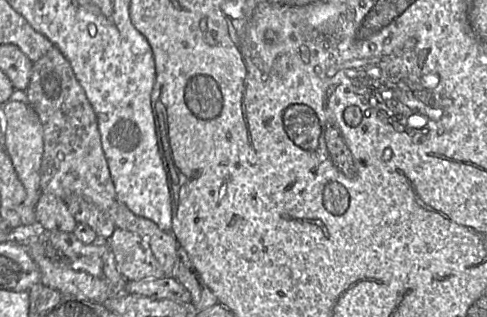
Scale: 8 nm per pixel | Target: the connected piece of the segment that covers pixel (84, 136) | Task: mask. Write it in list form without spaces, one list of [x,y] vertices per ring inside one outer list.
[[[53,47],[39,60],[33,63],[31,79],[26,89],[27,102],[37,113],[43,129],[43,155],[40,168],[40,190],[61,199],[69,196],[81,196],[105,212],[113,221],[116,228],[136,233],[145,238],[165,276],[173,276],[178,243],[169,231],[161,230],[154,222],[132,213],[117,197],[107,160],[105,158],[96,114],[88,101],[86,94],[76,79],[69,61],[61,51]]]

